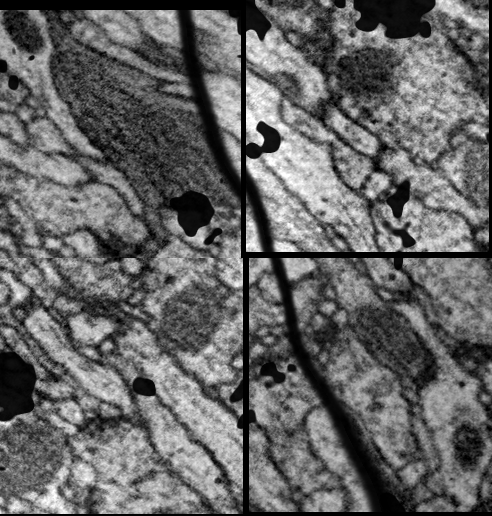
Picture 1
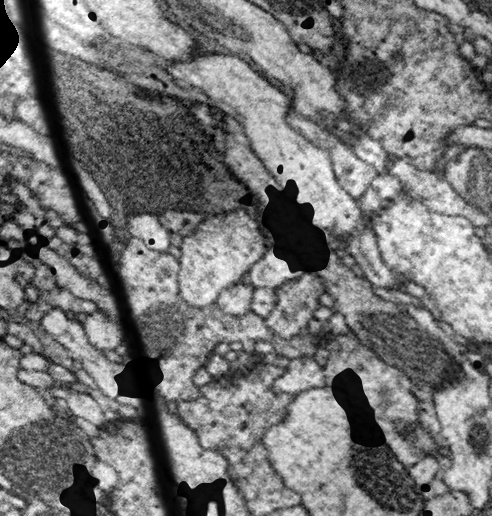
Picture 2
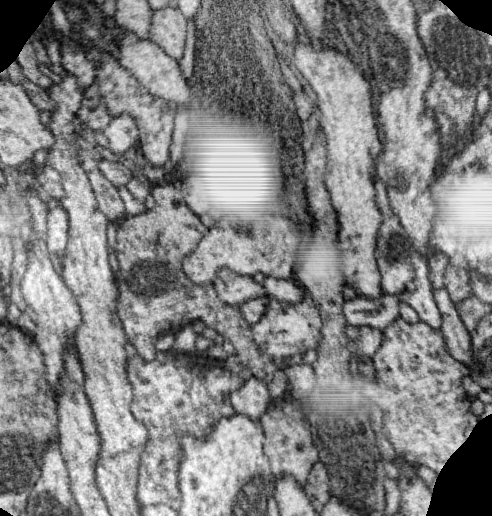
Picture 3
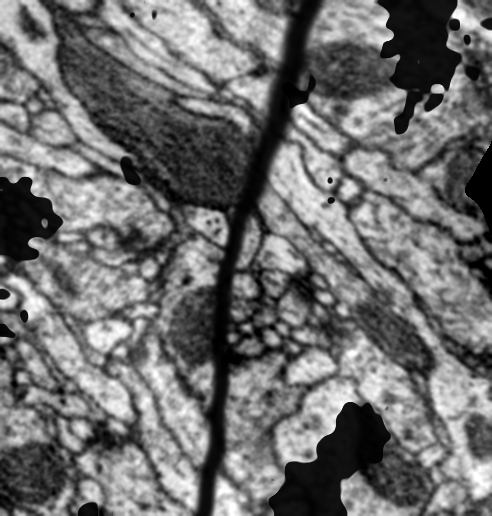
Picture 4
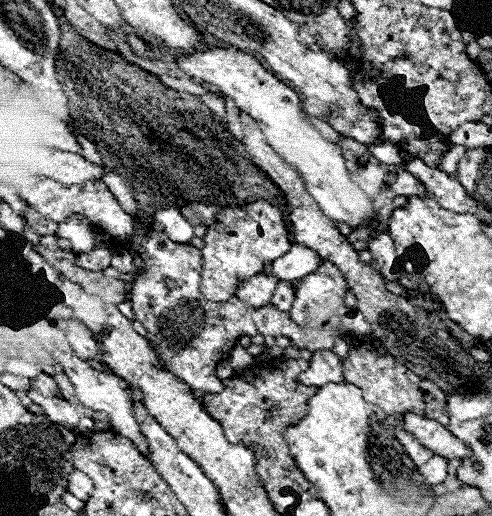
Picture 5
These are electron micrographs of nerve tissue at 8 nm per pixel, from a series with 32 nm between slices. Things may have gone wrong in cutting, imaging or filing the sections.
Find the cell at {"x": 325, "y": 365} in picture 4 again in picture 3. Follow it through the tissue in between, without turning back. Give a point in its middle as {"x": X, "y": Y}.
{"x": 251, "y": 399}

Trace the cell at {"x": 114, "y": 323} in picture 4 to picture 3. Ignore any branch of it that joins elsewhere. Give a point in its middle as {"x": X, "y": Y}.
{"x": 58, "y": 220}

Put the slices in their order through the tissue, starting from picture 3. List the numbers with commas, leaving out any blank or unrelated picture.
3, 5, 2, 1, 4

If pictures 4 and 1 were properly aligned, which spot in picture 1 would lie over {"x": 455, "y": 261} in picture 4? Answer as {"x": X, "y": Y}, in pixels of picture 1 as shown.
{"x": 464, "y": 247}

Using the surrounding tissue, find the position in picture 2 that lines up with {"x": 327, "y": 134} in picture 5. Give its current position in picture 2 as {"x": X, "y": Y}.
{"x": 314, "y": 138}

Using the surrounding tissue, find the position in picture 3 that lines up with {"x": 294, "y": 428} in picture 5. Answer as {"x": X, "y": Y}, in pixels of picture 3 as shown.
{"x": 192, "y": 435}

